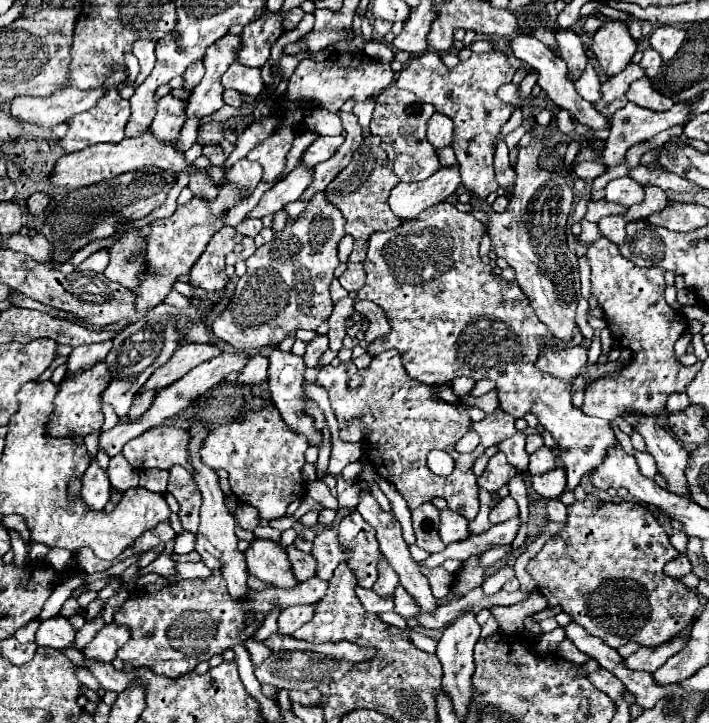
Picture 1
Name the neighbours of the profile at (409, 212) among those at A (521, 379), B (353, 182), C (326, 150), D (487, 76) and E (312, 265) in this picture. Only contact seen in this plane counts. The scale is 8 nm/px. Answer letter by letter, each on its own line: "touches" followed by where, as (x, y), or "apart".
A: touches (425, 210)
B: touches (388, 203)
C: apart
D: touches (460, 176)
E: apart

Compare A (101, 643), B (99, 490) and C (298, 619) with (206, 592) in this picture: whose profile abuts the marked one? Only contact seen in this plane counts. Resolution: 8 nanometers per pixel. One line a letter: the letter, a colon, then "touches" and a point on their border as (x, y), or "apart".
A: touches (129, 636)
B: apart
C: touches (299, 604)

